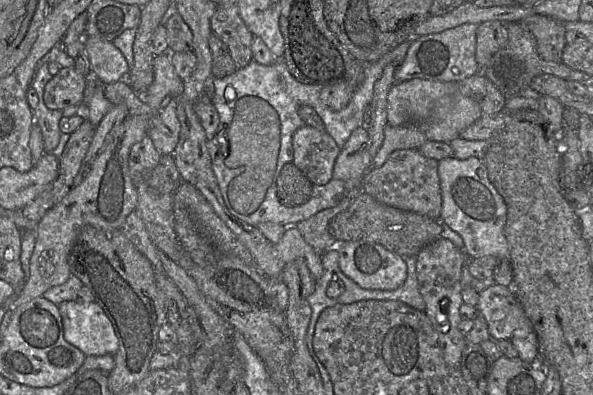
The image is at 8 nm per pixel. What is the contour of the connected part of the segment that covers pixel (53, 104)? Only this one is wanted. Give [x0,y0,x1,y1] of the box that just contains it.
[44,67,86,111]

